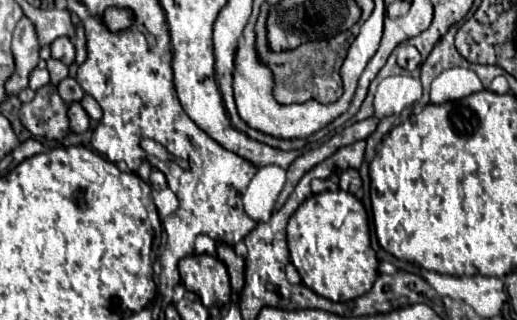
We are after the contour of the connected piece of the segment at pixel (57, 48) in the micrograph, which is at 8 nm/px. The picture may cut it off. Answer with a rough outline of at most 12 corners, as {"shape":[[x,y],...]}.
{"shape":[[67,37],[51,43],[51,57],[71,65],[75,47]]}

